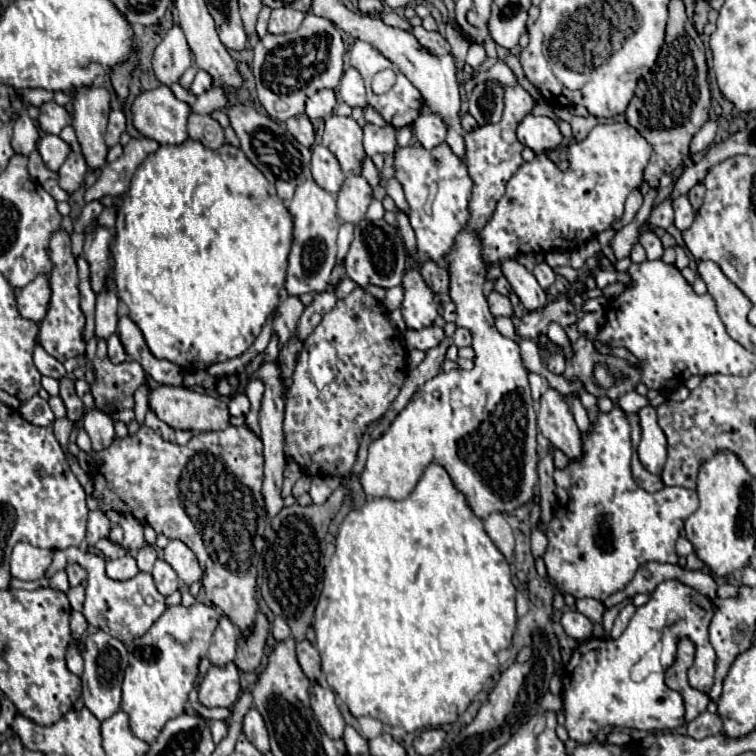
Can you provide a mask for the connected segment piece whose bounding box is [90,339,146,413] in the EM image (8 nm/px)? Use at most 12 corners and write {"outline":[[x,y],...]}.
{"outline":[[98,341],[90,387],[104,413],[134,409],[134,391],[146,385],[140,363],[110,363]]}

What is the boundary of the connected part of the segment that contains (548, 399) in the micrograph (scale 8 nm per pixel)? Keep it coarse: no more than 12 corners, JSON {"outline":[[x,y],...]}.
{"outline":[[552,387],[540,397],[538,429],[568,459],[582,455],[568,401]]}

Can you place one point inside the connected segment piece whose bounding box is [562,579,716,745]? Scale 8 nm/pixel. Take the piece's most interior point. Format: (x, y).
(597, 691)

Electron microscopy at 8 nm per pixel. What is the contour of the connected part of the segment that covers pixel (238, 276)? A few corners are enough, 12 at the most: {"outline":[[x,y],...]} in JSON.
{"outline":[[228,143],[136,169],[112,277],[150,351],[242,355],[292,215]]}

